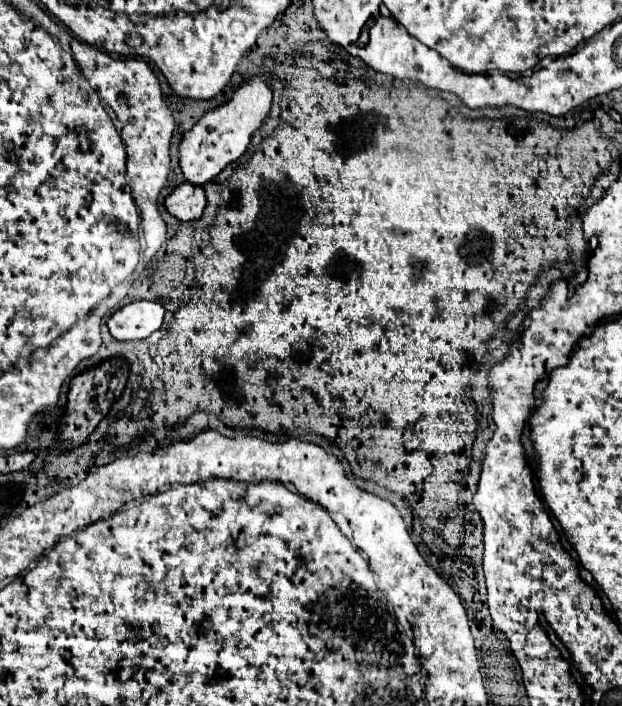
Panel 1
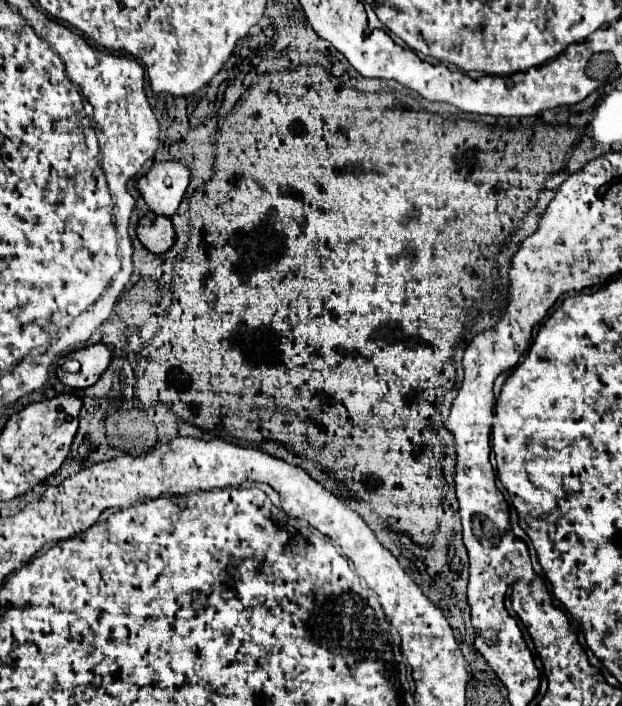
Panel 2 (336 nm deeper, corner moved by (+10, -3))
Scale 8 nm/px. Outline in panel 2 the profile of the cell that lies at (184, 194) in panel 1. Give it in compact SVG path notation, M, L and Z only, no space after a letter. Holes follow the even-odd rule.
M148 212L146 216L140 218L136 234L138 234L140 242L152 254L166 252L176 240L176 232L174 232L172 220L164 218L164 216L158 216L158 214L152 214L152 212Z

